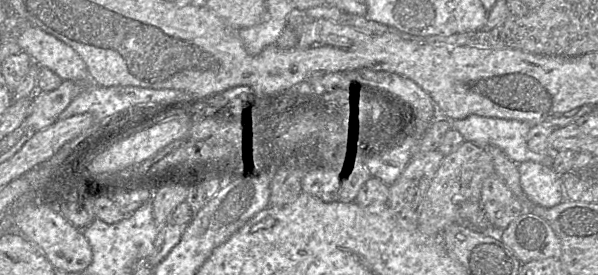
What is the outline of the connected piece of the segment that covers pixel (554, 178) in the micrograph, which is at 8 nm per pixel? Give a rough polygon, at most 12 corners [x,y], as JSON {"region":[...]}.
{"region":[[533,161],[518,164],[520,184],[534,205],[565,200],[562,177]]}

